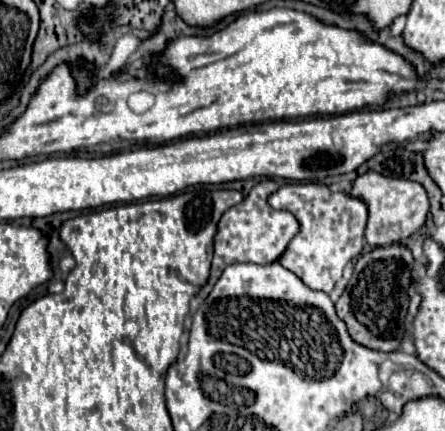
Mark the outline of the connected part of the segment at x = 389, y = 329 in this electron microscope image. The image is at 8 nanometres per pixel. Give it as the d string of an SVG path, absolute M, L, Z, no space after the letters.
M405 244L375 248L375 250L359 256L359 260L353 268L351 282L347 286L347 294L343 298L339 298L339 302L337 302L337 314L347 324L349 334L355 342L359 342L367 348L379 350L379 352L393 352L393 350L399 350L401 338L411 334L413 320L409 318L409 292L413 290L413 264L415 264L415 258Z

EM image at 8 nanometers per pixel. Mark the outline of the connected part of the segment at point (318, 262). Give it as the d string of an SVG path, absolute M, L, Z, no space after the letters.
M283 184L271 194L269 204L277 210L291 210L299 222L297 236L289 242L279 264L297 274L309 288L331 292L333 284L341 278L341 272L349 260L361 254L365 244L367 206L361 198L347 192L331 192L325 184Z

